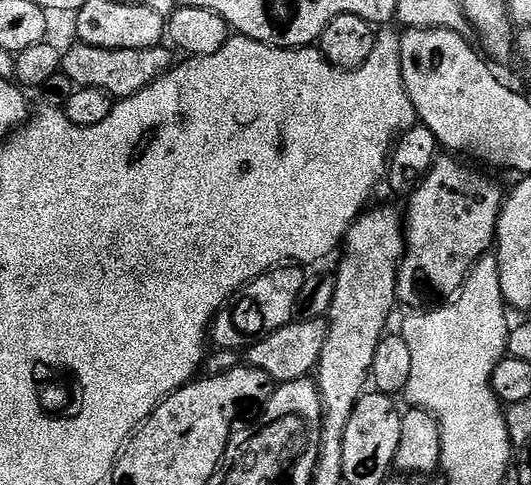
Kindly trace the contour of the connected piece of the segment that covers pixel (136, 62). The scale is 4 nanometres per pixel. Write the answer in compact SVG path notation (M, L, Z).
M80 42L74 45L74 48L66 47L61 57L63 75L77 88L94 88L100 92L109 93L113 98L134 96L136 92L143 90L151 82L155 82L157 77L169 71L171 67L170 49L165 46L143 50L111 50Z

